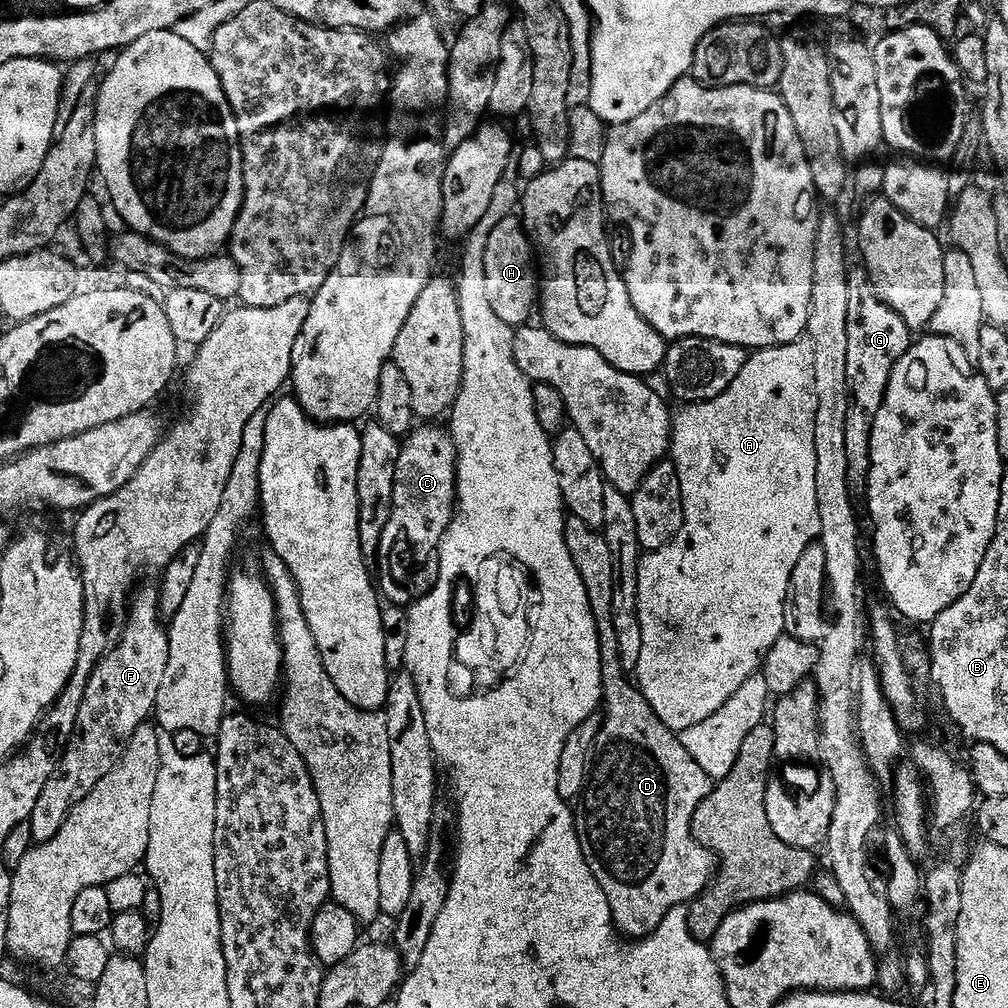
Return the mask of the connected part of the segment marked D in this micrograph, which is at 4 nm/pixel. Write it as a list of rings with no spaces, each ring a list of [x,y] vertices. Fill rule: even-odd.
[[[569,515],[564,522],[564,533],[566,546],[570,546],[570,554],[574,558],[574,566],[578,566],[582,574],[582,582],[586,582],[586,594],[594,610],[600,635],[604,683],[595,768],[582,797],[584,813],[578,816],[580,845],[594,878],[598,878],[598,886],[602,886],[606,894],[617,933],[628,938],[648,938],[664,921],[666,914],[670,914],[670,910],[691,904],[703,896],[705,888],[713,883],[718,860],[692,837],[692,819],[701,802],[712,793],[714,781],[706,774],[706,770],[702,770],[702,766],[698,766],[698,762],[694,762],[694,758],[690,758],[690,754],[686,754],[686,746],[682,746],[679,735],[671,732],[662,718],[654,714],[650,702],[646,702],[639,687],[620,664],[618,634],[614,630],[612,617],[616,585],[614,558],[610,554],[610,546],[606,546],[603,531],[586,526],[582,518]]]

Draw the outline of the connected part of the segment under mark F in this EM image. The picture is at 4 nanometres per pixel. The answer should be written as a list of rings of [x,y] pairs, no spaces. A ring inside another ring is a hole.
[[[144,582],[135,589],[130,601],[128,625],[122,638],[90,674],[86,698],[82,698],[82,710],[78,712],[78,722],[68,749],[50,782],[46,782],[46,790],[42,790],[42,798],[38,798],[34,806],[34,814],[30,814],[28,825],[36,844],[50,842],[86,794],[90,794],[110,770],[120,765],[130,738],[134,738],[134,730],[149,723],[156,711],[166,662],[170,662],[170,642],[160,611],[160,590],[155,583]]]

